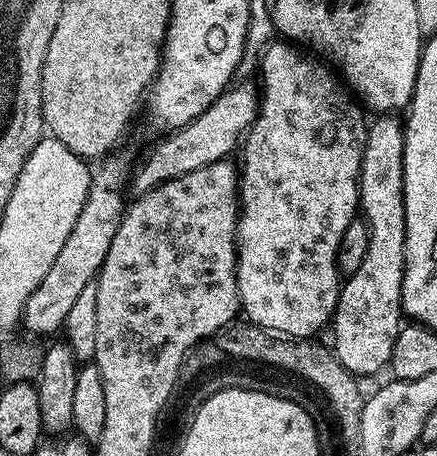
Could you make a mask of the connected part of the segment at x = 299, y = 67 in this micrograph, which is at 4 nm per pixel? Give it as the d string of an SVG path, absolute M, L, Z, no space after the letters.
M278 39L267 46L261 57L260 75L261 71L258 118L252 123L252 127L247 131L240 145L242 165L240 161L238 175L238 203L240 206L238 215L238 300L245 320L250 321L253 325L268 327L272 331L284 331L284 335L289 337L310 339L318 335L314 333L320 332L325 325L327 328L333 322L334 308L338 305L338 290L340 288L338 248L340 247L340 239L344 239L344 230L348 227L348 223L352 223L356 219L356 214L360 209L358 176L366 146L368 121L367 118L362 118L363 110L360 108L359 102L347 92L343 82L321 60L307 55L301 48L295 47L285 40Z

